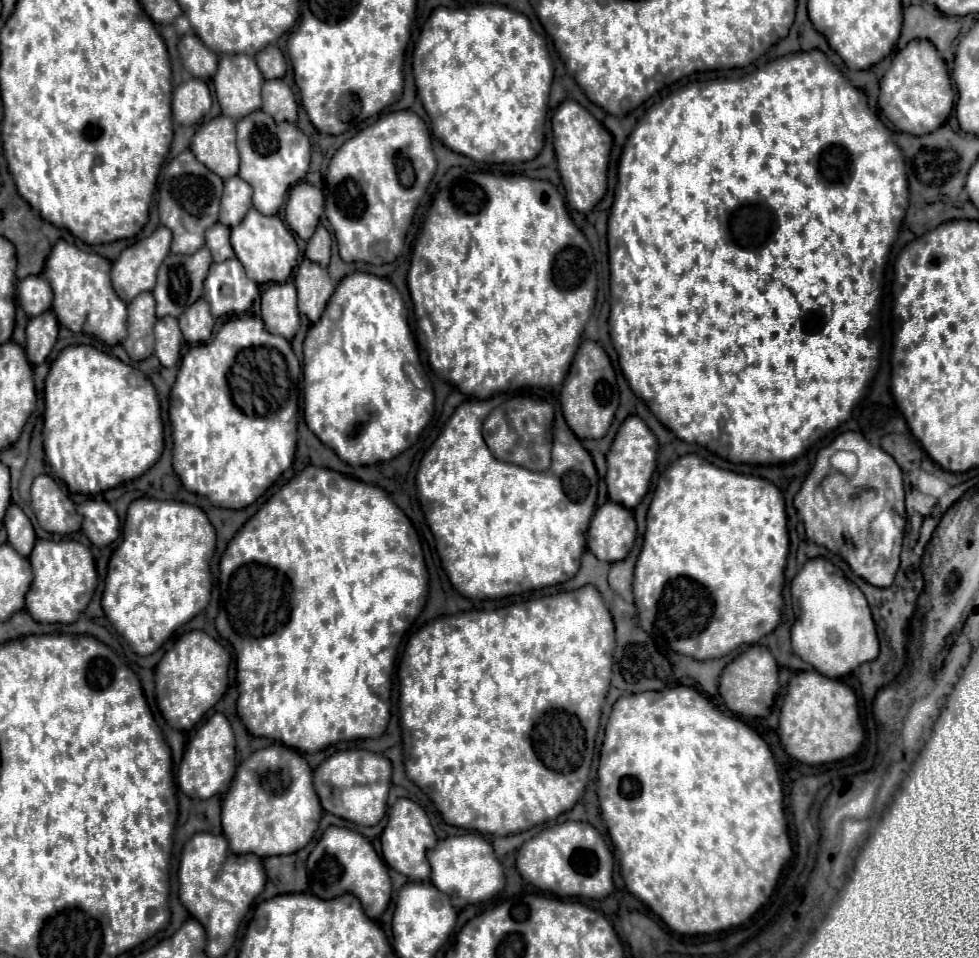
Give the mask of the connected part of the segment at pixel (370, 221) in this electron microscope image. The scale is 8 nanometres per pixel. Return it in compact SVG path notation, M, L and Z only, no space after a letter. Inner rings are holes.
M410 109L382 115L376 123L362 129L358 135L348 139L330 159L326 173L326 217L332 225L340 257L346 263L364 261L372 265L392 263L404 245L408 225L414 209L424 195L432 175L436 171L436 157L432 141L424 121Z

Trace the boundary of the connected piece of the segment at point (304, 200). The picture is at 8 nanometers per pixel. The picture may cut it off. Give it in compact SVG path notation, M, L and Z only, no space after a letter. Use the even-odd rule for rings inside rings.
M298 183L290 189L286 203L286 223L300 239L310 239L324 211L324 195L318 185Z

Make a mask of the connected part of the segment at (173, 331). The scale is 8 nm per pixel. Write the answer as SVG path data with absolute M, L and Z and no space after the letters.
M162 317L154 325L154 353L160 359L164 367L174 367L180 359L180 347L182 347L182 333L178 329L176 317Z

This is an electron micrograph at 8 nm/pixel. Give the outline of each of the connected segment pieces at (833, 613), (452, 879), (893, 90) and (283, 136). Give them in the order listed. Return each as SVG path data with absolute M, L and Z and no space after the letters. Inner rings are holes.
M814 557L804 563L790 583L790 595L796 597L800 615L796 617L790 639L792 651L806 663L810 663L818 673L838 679L858 665L876 659L878 655L878 637L872 621L868 601L860 587L850 581L840 567L824 557ZM836 631L840 635L838 645L830 645L826 635Z
M468 833L438 841L434 851L430 851L428 861L432 865L432 883L444 893L450 893L450 901L454 901L456 909L488 901L504 887L502 865L494 855L492 845L482 835Z
M914 39L896 53L890 69L880 81L878 105L898 131L910 135L926 135L946 123L954 107L954 91L950 85L946 63L930 41Z
M254 111L236 123L236 145L240 153L240 177L252 187L254 209L266 215L276 215L286 199L288 189L298 183L310 165L310 139L288 121L274 123L264 111Z

